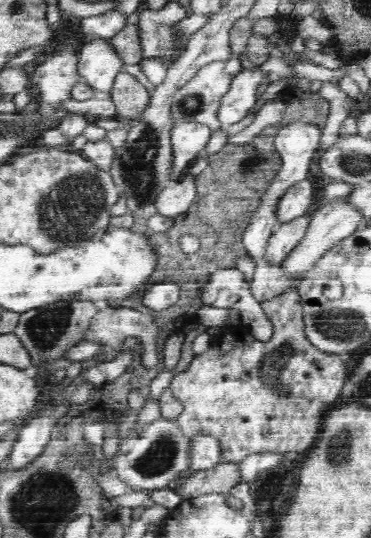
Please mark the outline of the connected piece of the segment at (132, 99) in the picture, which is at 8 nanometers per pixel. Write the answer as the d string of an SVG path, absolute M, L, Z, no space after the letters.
M125 70L117 74L110 91L111 99L117 108L117 118L124 121L137 120L146 110L151 97L136 77Z

